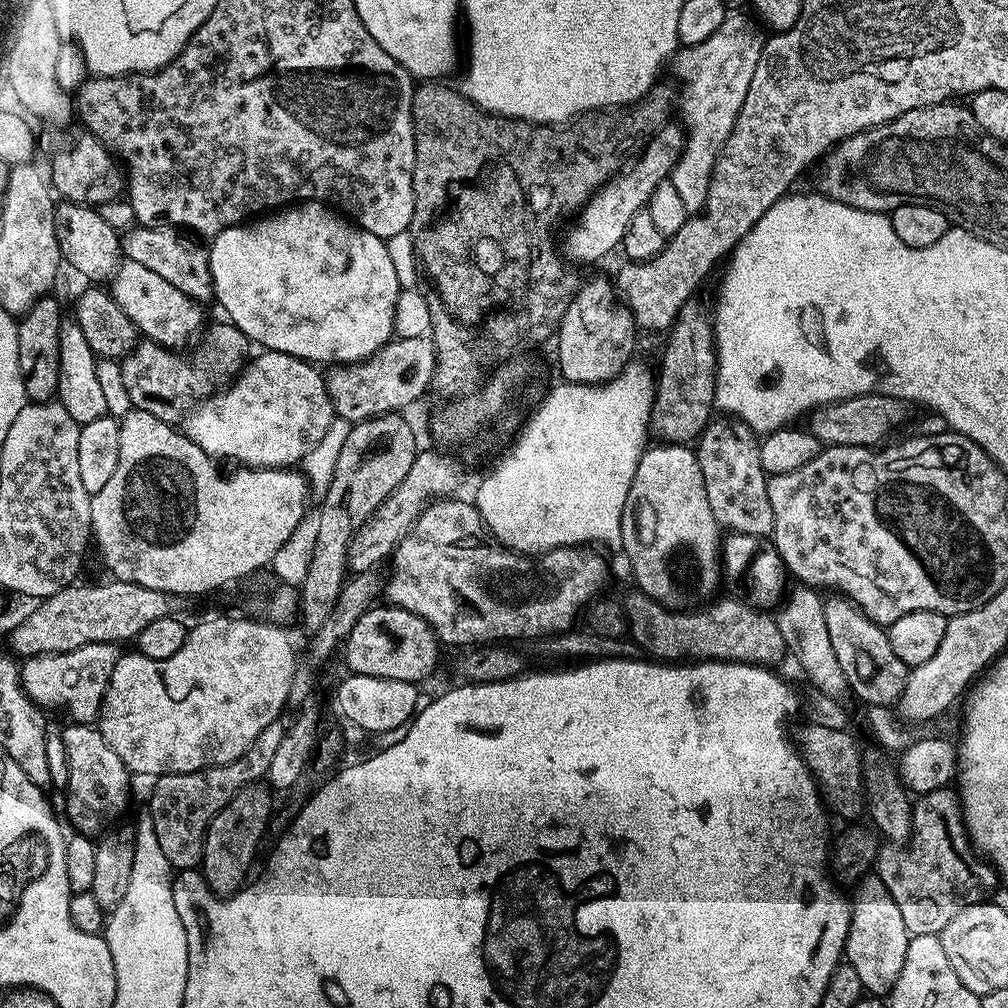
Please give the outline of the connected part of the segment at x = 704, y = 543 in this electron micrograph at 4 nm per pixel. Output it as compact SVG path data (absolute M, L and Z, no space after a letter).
M663 442L653 443L645 447L639 453L634 470L634 478L630 482L630 494L624 503L622 510L622 530L620 531L620 544L624 552L628 555L628 564L632 567L632 576L636 579L635 587L652 600L657 600L665 608L673 610L683 609L685 606L696 606L704 600L720 584L720 568L722 572L722 526L714 518L714 510L710 510L710 498L706 498L706 482L702 482L702 466L698 466L698 458L695 451L686 444L665 444Z

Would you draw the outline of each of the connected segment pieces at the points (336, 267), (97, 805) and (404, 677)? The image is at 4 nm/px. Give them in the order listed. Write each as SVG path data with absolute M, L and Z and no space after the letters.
M319 200L296 202L291 206L269 211L251 222L236 224L232 228L222 230L218 235L211 237L208 261L210 262L215 303L220 303L224 307L225 314L228 315L225 317L231 323L236 324L238 330L246 333L248 339L259 345L261 349L270 352L285 352L317 366L335 366L337 364L357 364L359 360L366 360L393 339L396 331L394 314L402 289L398 282L398 274L394 270L394 262L390 262L387 243L381 237L370 234L351 219L345 218L335 207Z
M69 723L69 728L59 733L66 746L66 762L68 763L68 816L72 819L71 827L78 832L95 833L95 828L100 824L100 816L120 816L128 808L128 767L118 758L118 754L102 738L99 727L91 724Z
M373 606L369 608L366 614L362 614L362 618L358 618L358 622L351 625L346 632L346 640L348 636L348 669L349 673L355 674L357 676L373 676L374 678L398 678L402 682L410 682L411 684L416 684L424 680L432 671L436 668L436 663L440 660L440 648L442 649L441 641L438 639L436 632L430 625L425 622L418 614L410 614L410 610L402 610L401 608L394 608L391 606L383 606L384 608L379 608L379 606Z

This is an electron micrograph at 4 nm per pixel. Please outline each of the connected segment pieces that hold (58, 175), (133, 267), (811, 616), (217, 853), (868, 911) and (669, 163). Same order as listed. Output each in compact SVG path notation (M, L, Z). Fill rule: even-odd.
M81 132L66 141L62 151L54 155L49 170L51 187L55 193L69 203L101 206L123 193L126 178L117 157L96 136Z
M125 259L117 268L110 291L118 306L126 310L126 318L134 322L137 333L143 334L156 344L161 344L163 348L184 350L192 339L195 341L201 335L205 327L204 312L200 309L203 307L197 301L182 294L182 290L170 286L170 282L154 274L154 270L149 270L133 260Z
M796 586L783 597L782 603L775 609L774 615L778 630L782 630L784 647L800 663L802 671L808 675L817 693L840 698L843 692L849 691L850 685L842 666L838 666L838 658L834 654L834 646L830 644L830 630L826 630L826 614L824 600L815 588Z
M264 786L243 788L215 816L208 826L208 831L204 834L204 859L202 861L204 880L208 887L221 898L233 895L249 879L248 871L252 868L256 847L259 846L260 839L268 828L268 819L272 816L273 793L267 787L264 787L265 789L260 787Z
M876 874L864 876L855 889L854 902L850 904L850 930L844 943L844 958L856 971L863 989L873 997L889 995L901 977L906 950L909 949L911 933L906 930L898 906L890 898L884 880Z
M679 123L664 124L662 130L658 130L658 134L654 134L654 138L648 141L643 152L635 157L631 167L621 171L613 176L608 183L603 184L599 192L584 205L578 216L580 221L565 234L564 240L562 236L563 255L569 261L580 265L592 264L595 260L610 255L615 248L617 251L623 245L626 226L630 226L634 214L645 211L654 190L658 190L662 181L671 177L674 166L680 161L681 154L684 153L685 139L685 129Z

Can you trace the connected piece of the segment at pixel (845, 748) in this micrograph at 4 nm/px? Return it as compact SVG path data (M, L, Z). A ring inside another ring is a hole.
M808 722L794 732L794 740L798 751L803 756L806 766L812 771L816 780L816 787L822 793L822 799L829 809L832 808L840 816L845 816L846 821L855 821L859 812L866 808L866 785L864 773L866 763L860 757L860 744L851 736L851 731L831 729L827 726Z

